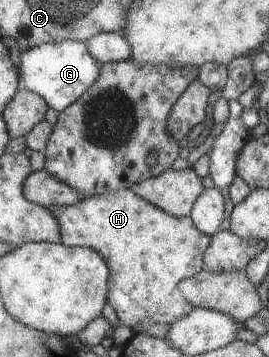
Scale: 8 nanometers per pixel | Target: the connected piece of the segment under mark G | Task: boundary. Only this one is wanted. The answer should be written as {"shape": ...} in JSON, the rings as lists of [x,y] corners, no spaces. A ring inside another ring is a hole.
{"shape":[[[61,41],[41,44],[21,52],[19,86],[42,95],[51,108],[61,112],[73,105],[98,80],[102,63],[90,53],[83,41]]]}

